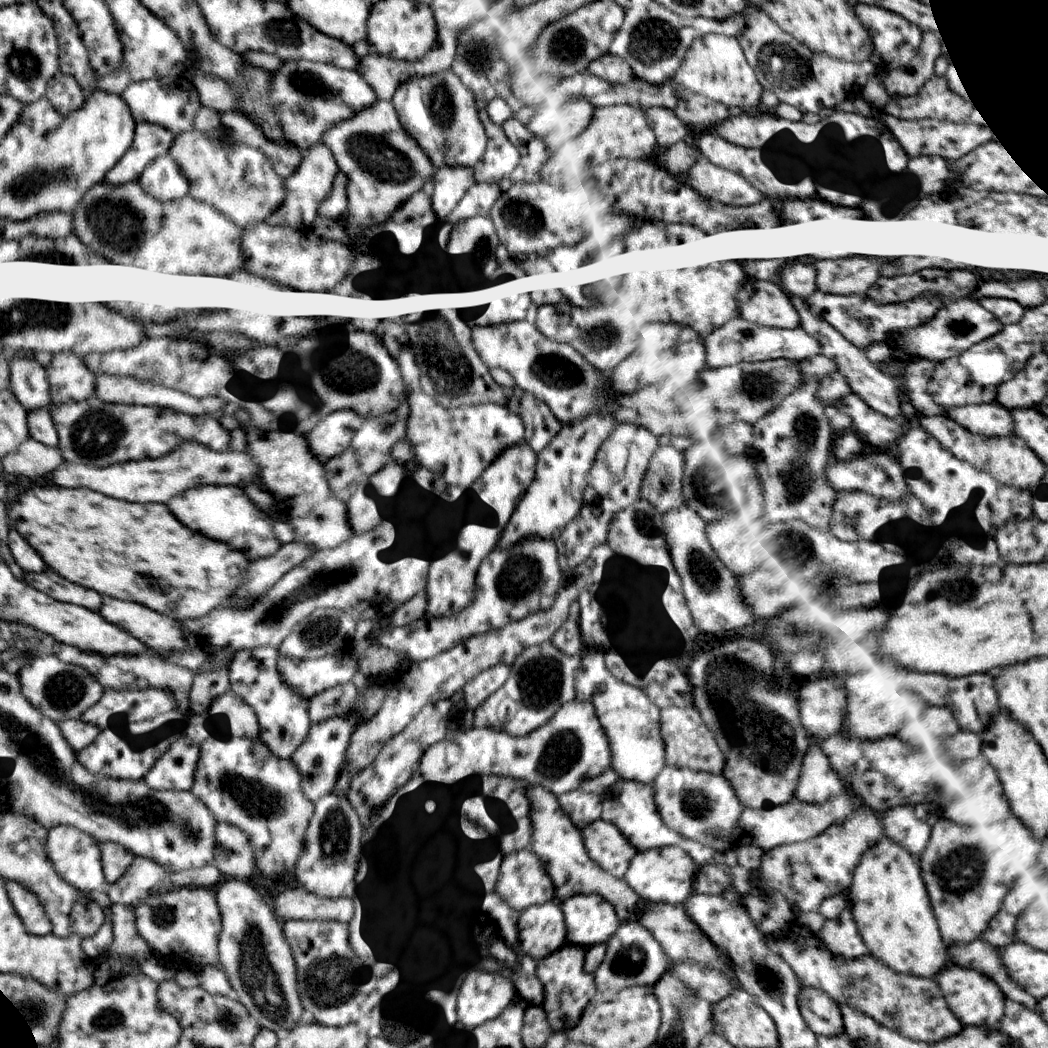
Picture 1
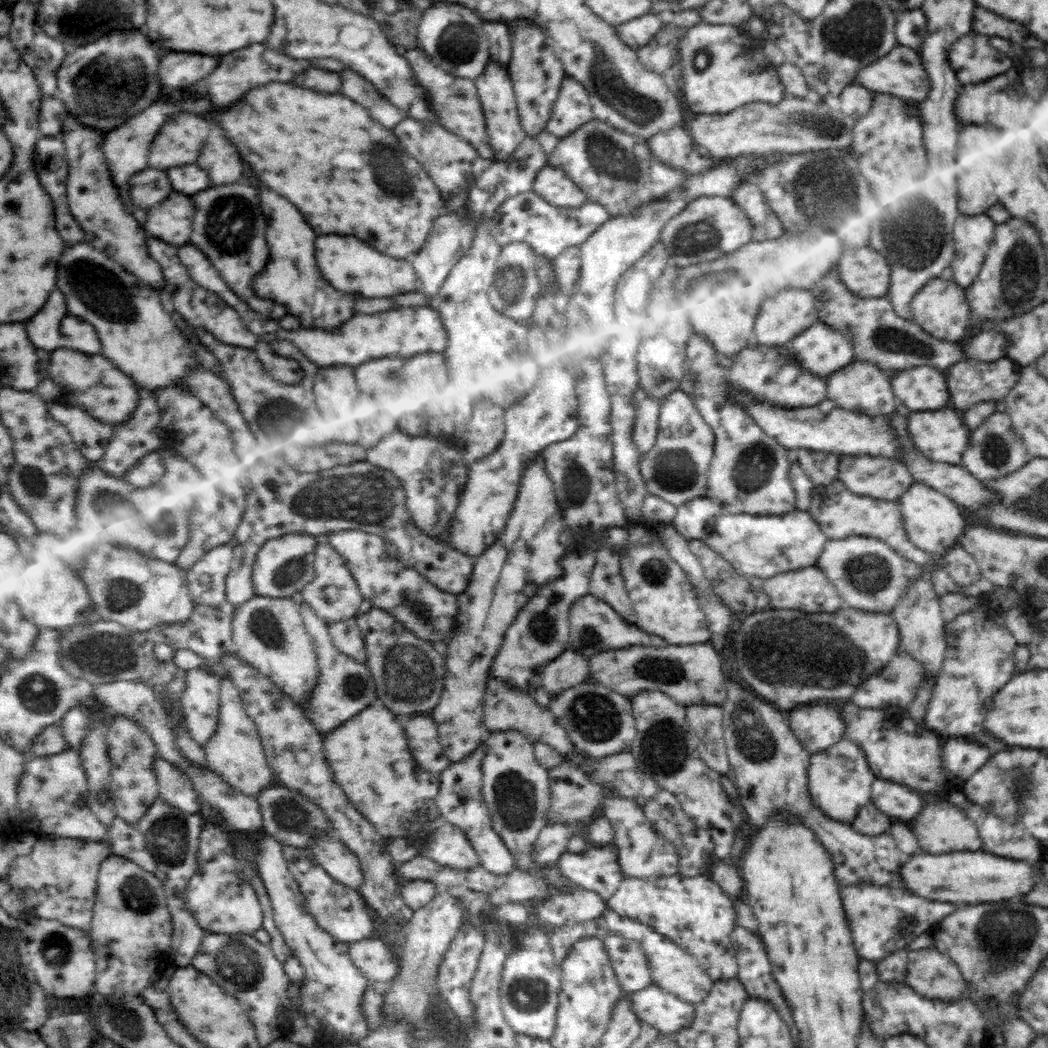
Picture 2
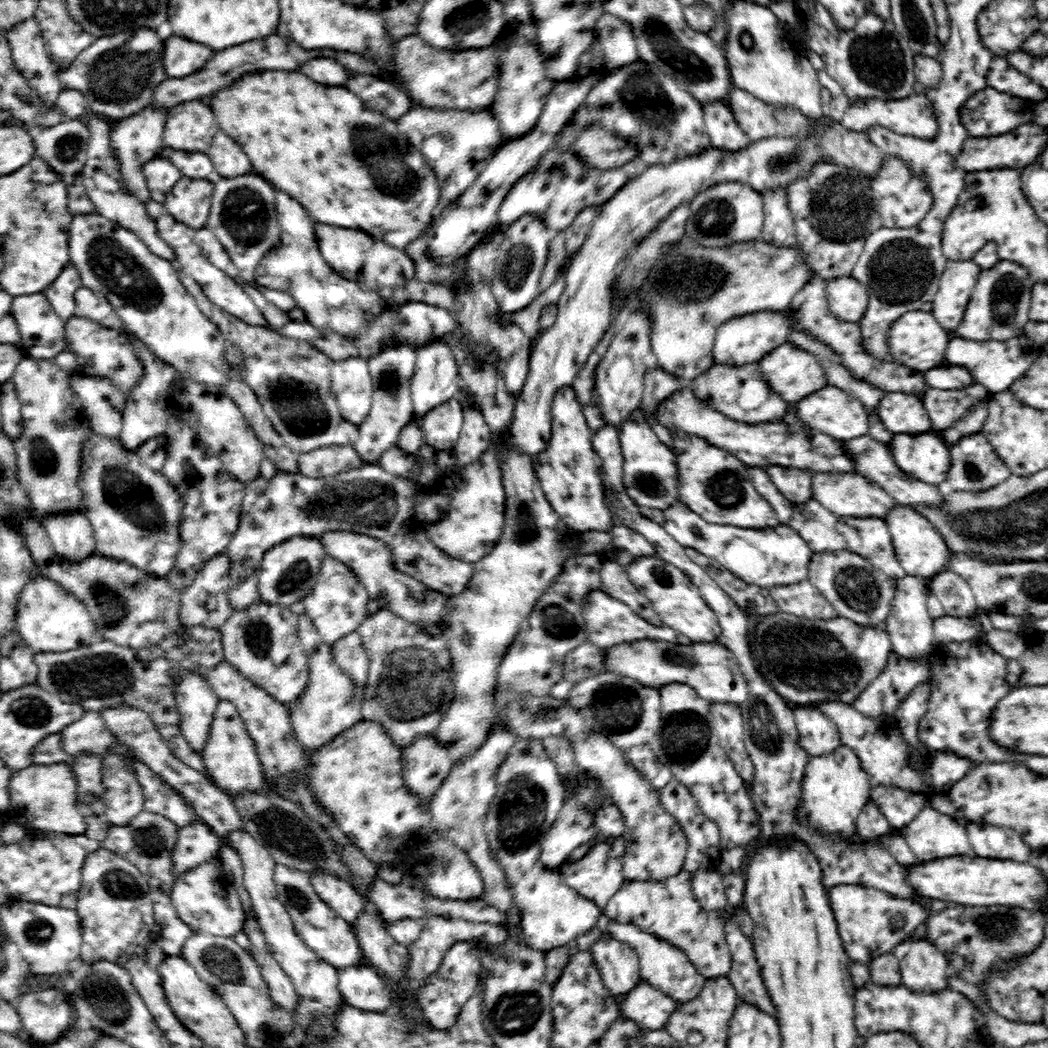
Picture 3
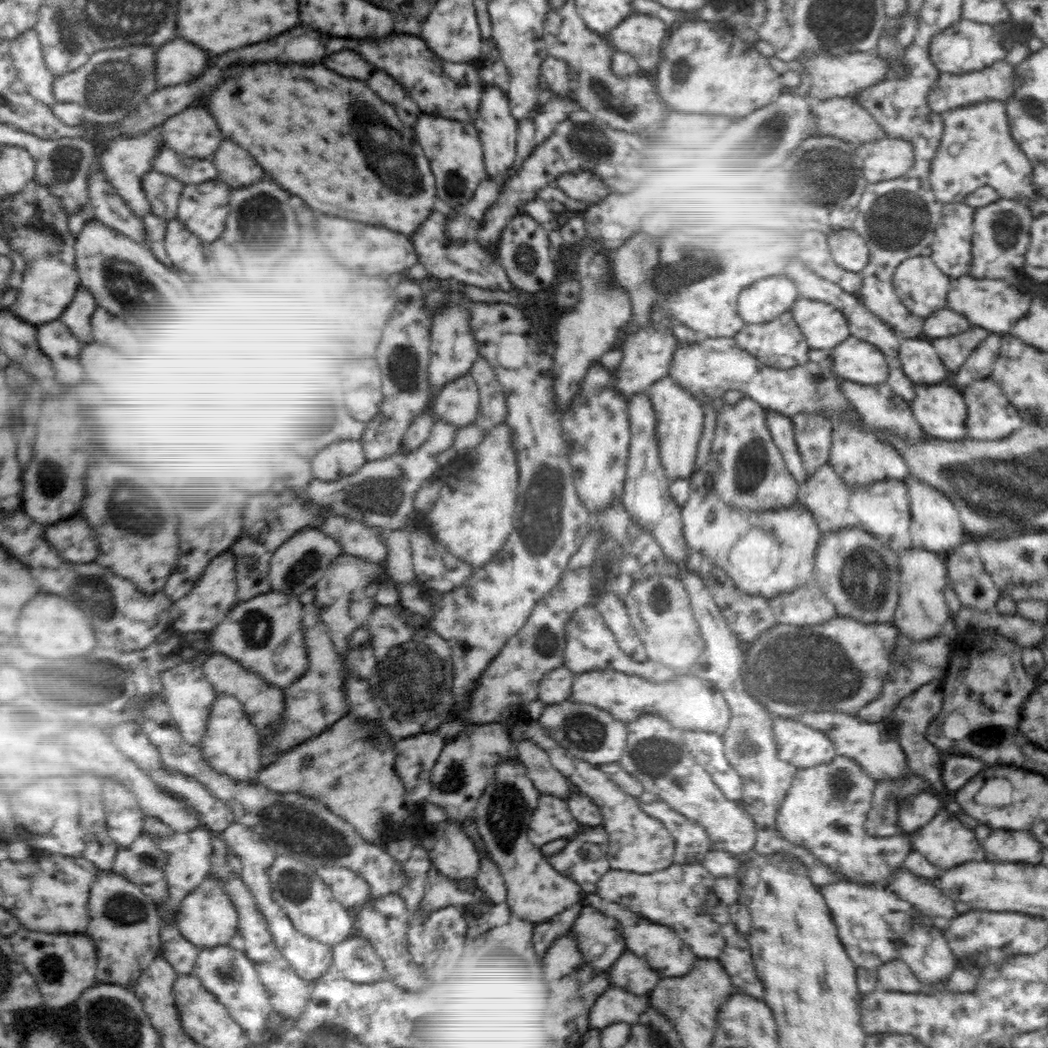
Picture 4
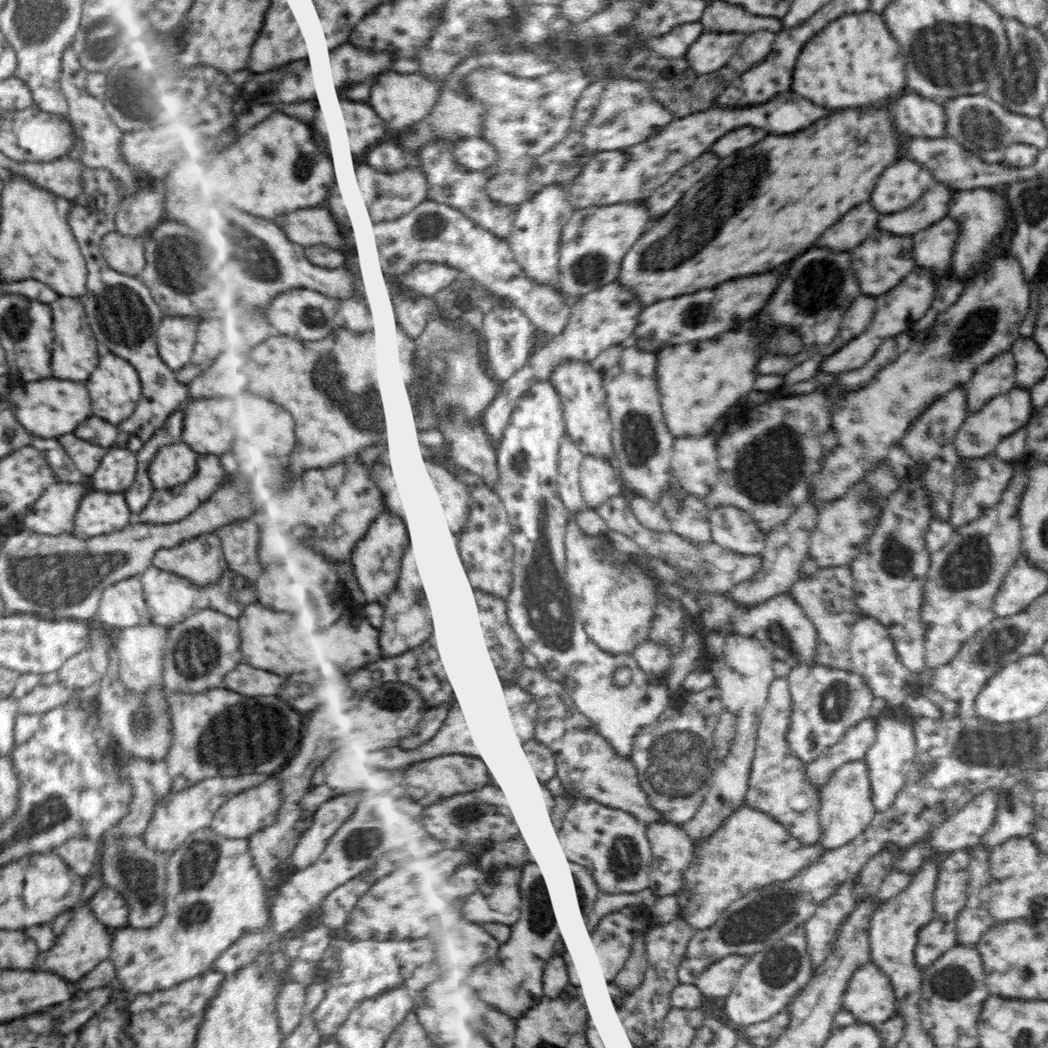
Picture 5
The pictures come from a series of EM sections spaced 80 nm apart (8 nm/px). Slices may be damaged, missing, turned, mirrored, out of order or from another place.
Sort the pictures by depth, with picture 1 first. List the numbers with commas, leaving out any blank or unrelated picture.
1, 2, 3, 4, 5

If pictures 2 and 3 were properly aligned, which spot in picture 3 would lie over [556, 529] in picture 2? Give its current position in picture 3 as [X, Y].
[552, 533]

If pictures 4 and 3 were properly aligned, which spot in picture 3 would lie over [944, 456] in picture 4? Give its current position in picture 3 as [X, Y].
[932, 501]

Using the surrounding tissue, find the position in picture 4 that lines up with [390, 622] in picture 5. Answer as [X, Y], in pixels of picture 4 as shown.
[665, 497]

